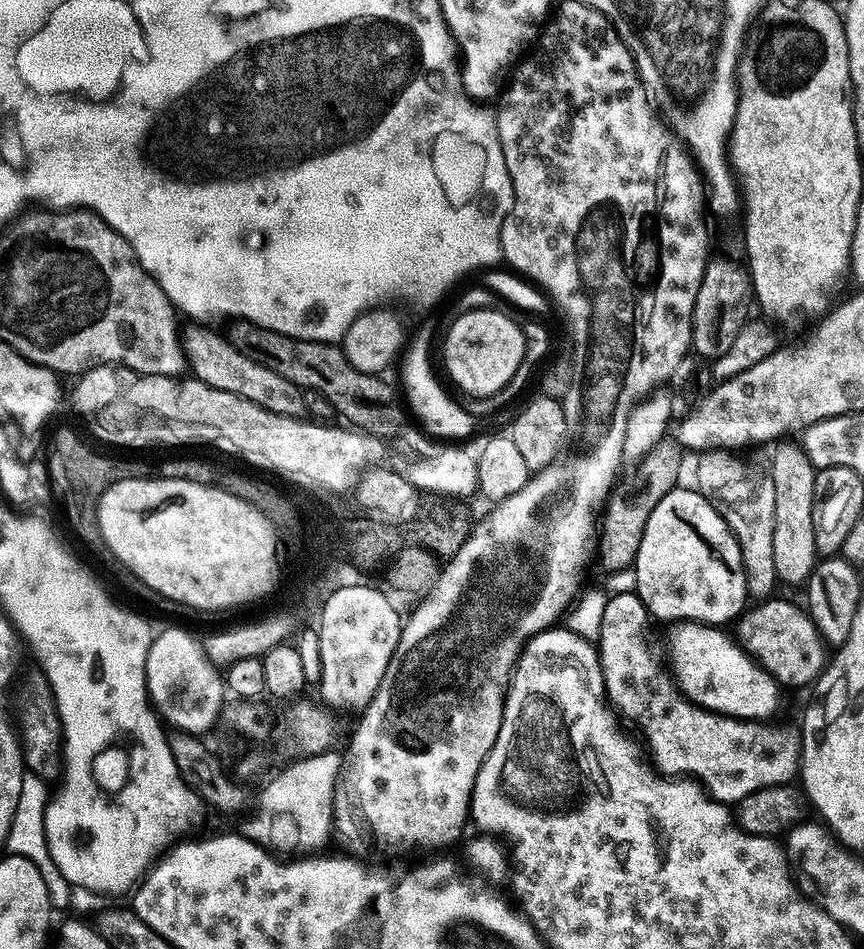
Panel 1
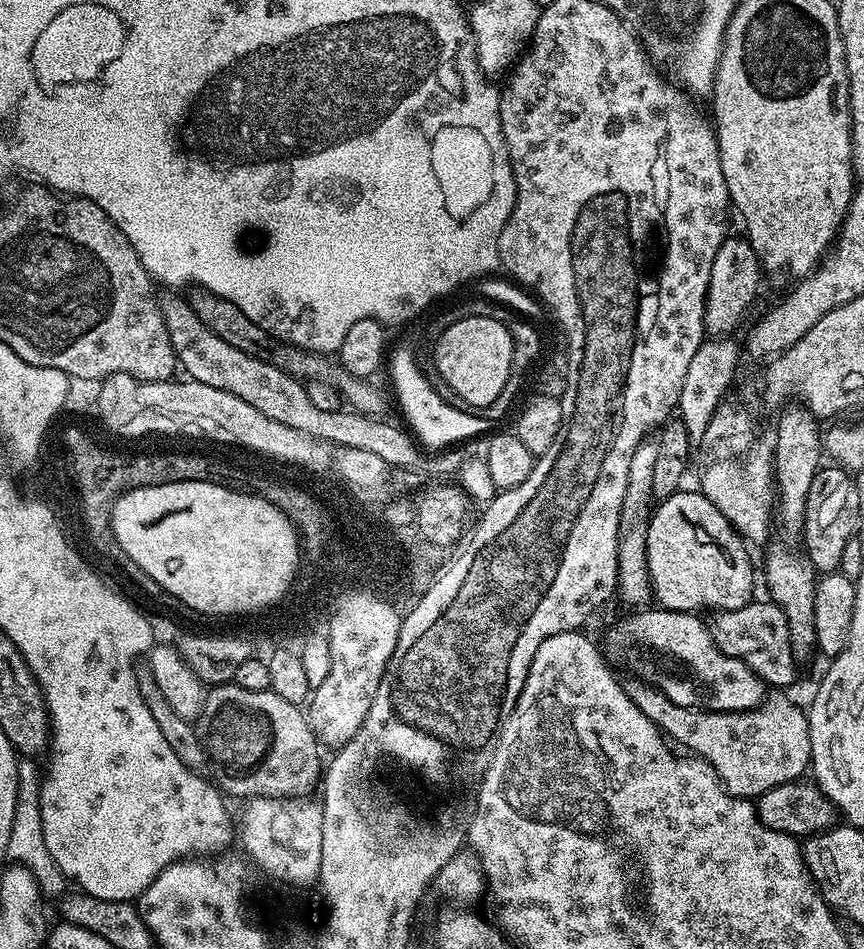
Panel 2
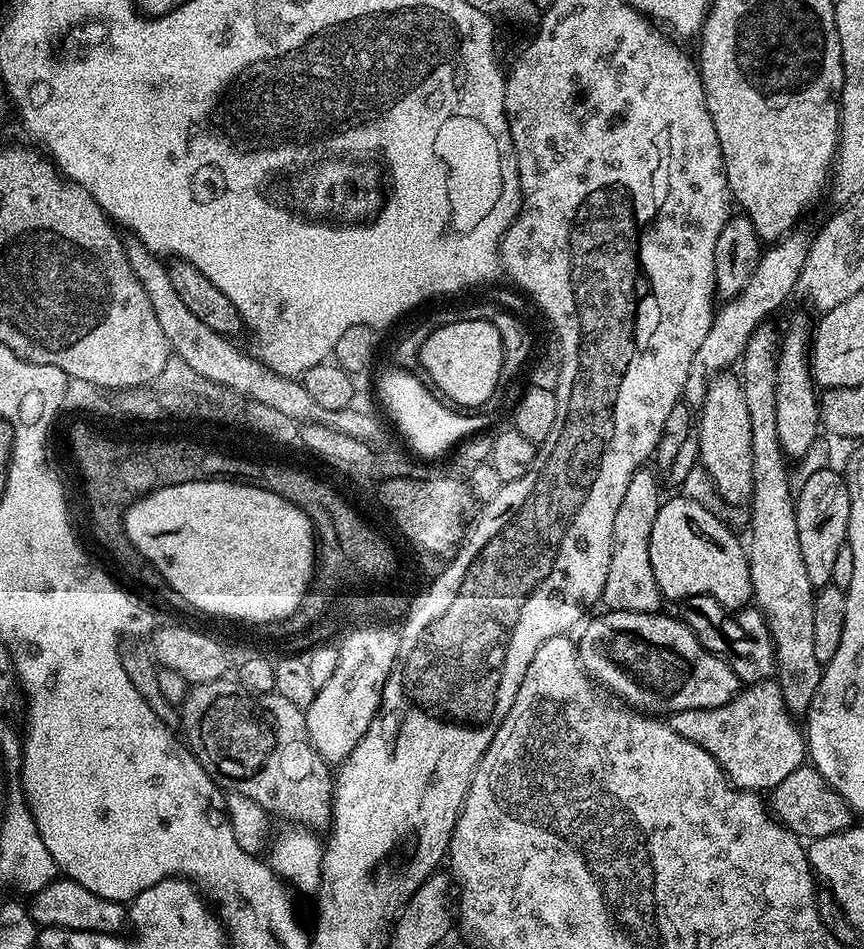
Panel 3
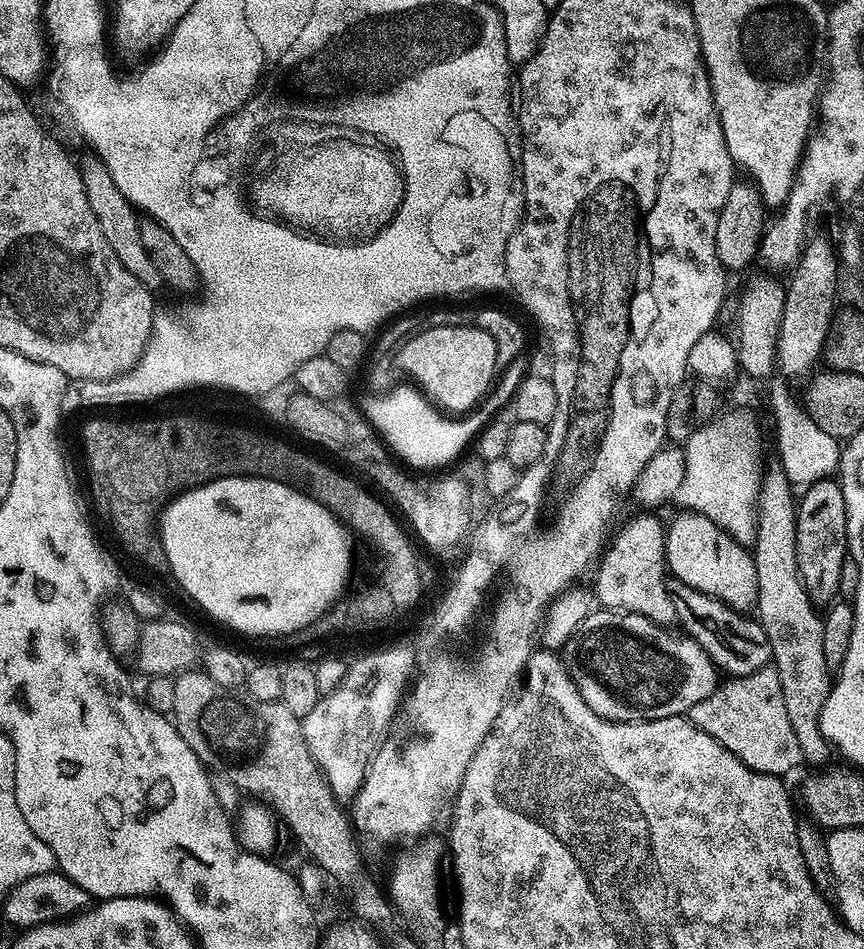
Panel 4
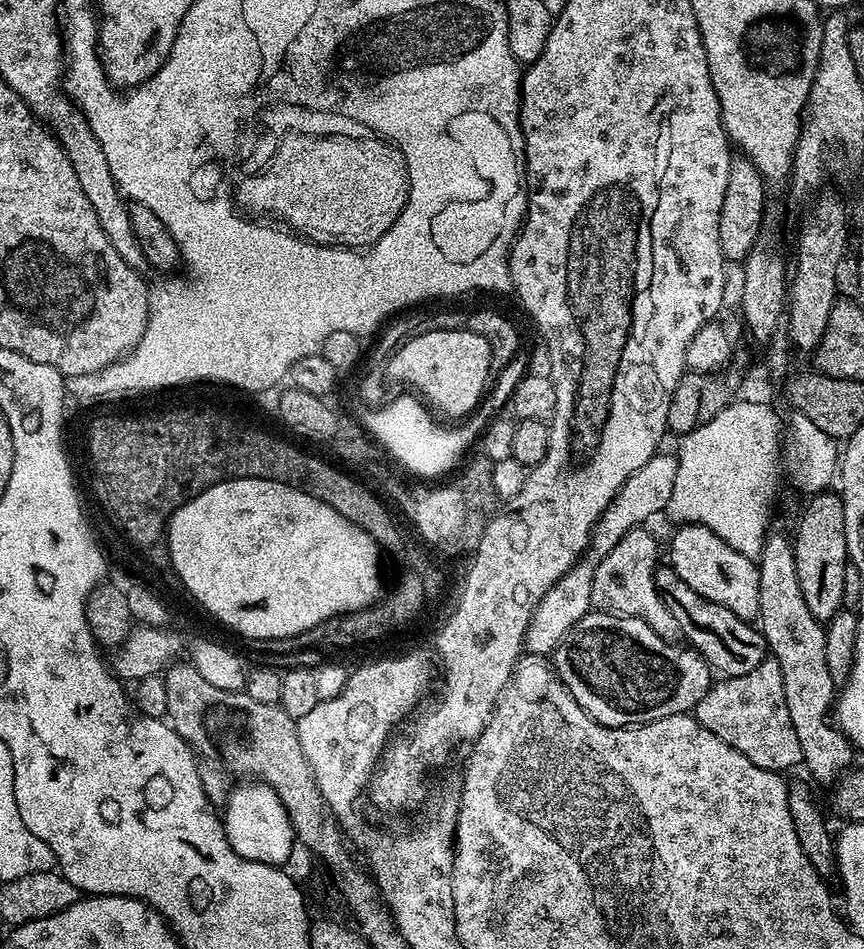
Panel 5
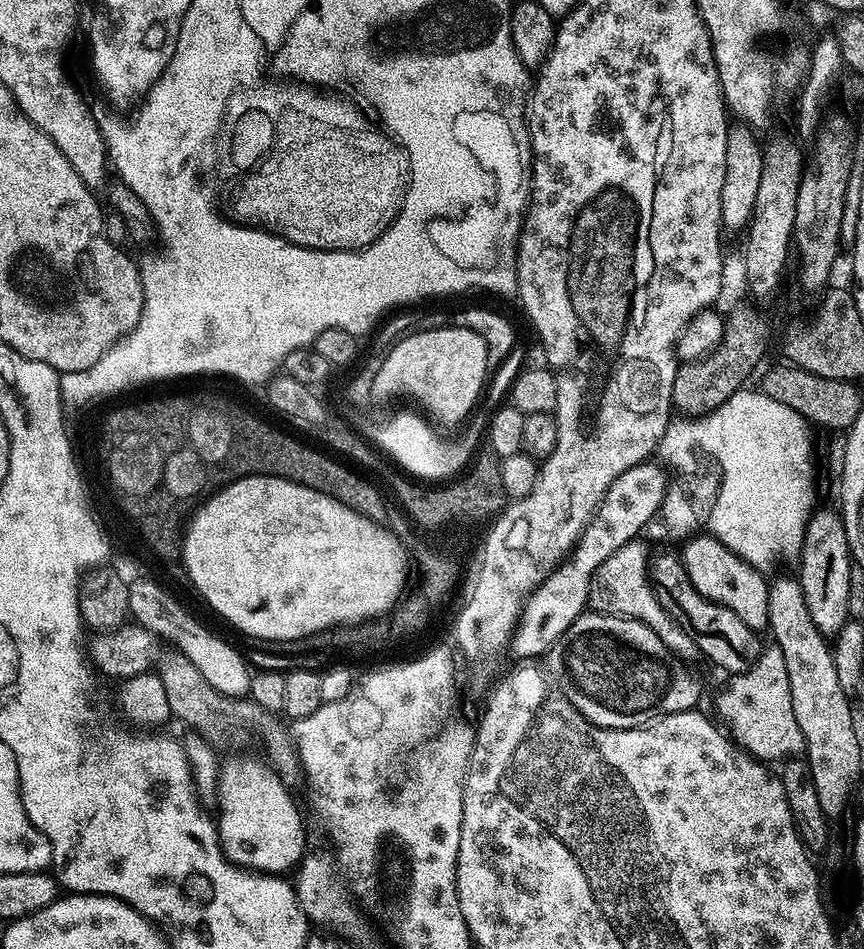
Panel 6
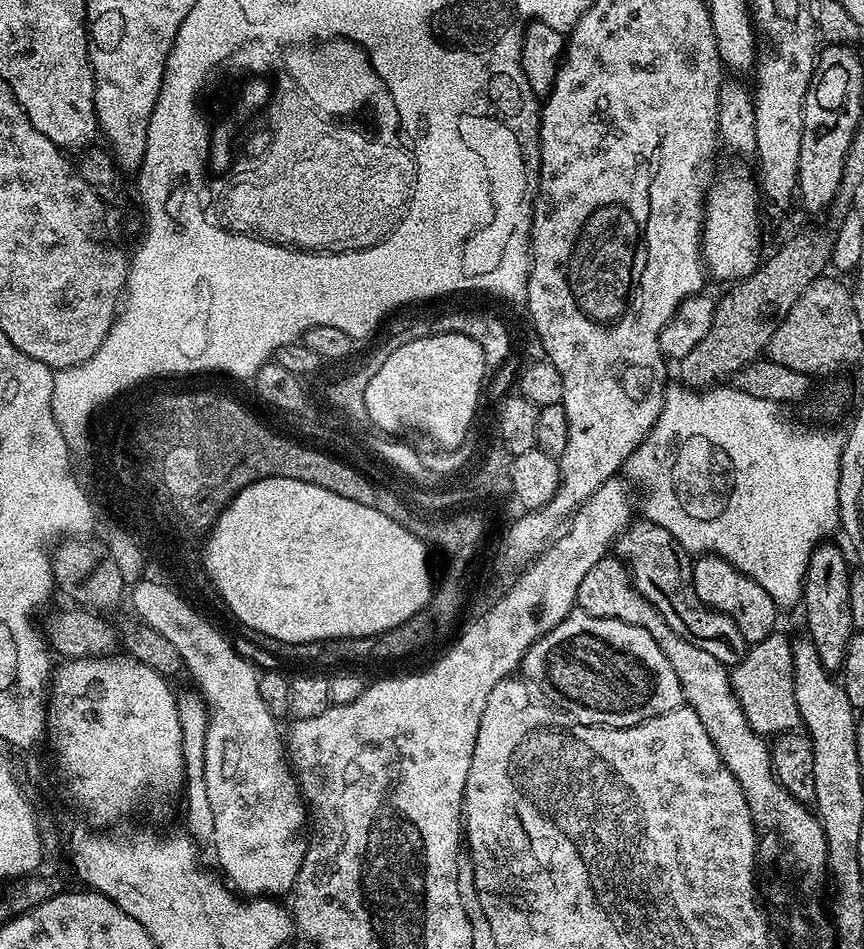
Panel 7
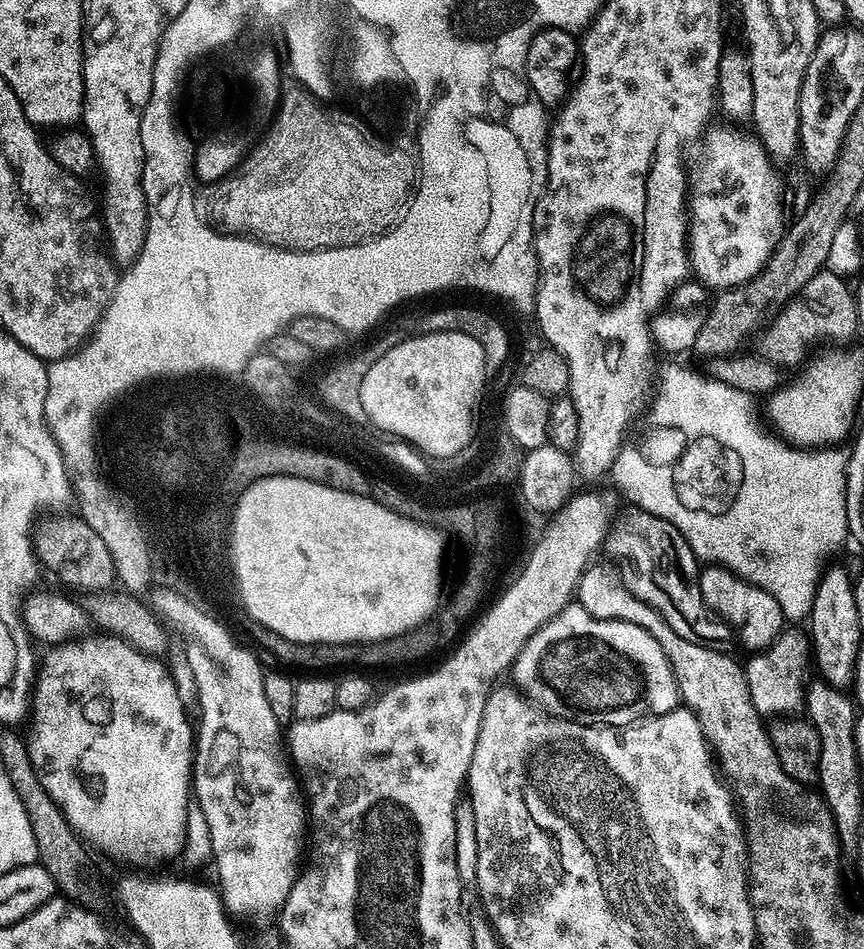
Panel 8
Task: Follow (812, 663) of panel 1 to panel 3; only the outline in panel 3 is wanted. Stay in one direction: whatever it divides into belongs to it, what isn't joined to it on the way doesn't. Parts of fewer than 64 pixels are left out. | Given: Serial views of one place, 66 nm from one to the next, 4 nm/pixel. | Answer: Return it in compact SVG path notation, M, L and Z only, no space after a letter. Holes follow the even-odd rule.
M690 596L683 601L682 608L684 608L682 613L684 623L702 642L702 646L718 656L723 656L745 685L773 679L778 668L776 646L763 612L748 606L732 615L709 596ZM732 616L736 616L736 620Z

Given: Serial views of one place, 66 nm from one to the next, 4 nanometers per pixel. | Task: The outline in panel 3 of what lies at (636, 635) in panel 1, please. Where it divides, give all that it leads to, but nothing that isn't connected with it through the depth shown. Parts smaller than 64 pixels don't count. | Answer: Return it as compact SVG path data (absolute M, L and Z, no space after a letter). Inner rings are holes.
M775 679L759 680L757 684L747 685L736 693L729 704L717 708L699 708L685 712L673 712L670 716L672 729L682 738L702 746L720 764L720 769L725 772L729 780L738 788L749 790L771 790L786 778L795 768L801 767L806 760L806 736L795 724L793 713L788 711L786 702L782 698L782 690Z

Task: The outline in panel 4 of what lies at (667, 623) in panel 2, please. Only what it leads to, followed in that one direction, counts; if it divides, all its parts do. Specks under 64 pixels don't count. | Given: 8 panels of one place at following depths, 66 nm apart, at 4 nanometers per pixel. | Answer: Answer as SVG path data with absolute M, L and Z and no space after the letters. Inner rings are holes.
M592 610L562 649L564 665L578 686L586 706L607 720L657 720L667 716L684 716L718 687L718 669L698 642L680 630L656 624L633 612Z

